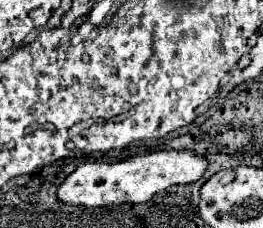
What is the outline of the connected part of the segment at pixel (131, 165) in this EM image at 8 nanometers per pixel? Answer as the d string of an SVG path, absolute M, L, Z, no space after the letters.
M156 151L146 155L134 155L130 159L106 165L106 163L84 163L72 171L56 191L56 199L64 205L78 207L108 207L120 203L146 203L152 195L178 183L198 181L208 163L192 151Z

